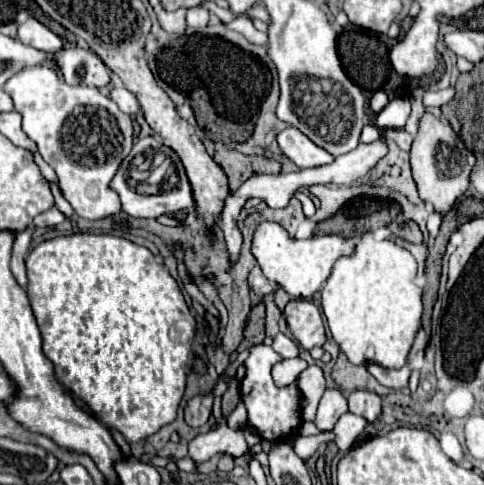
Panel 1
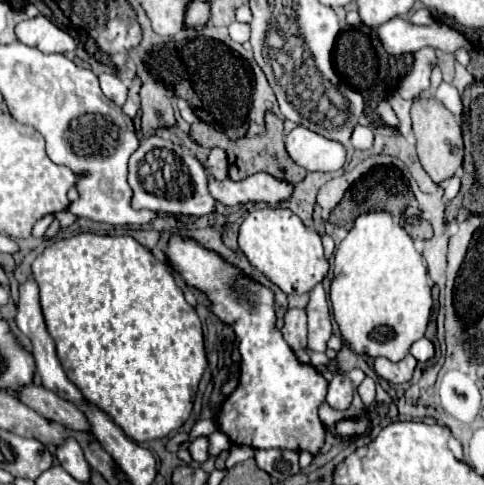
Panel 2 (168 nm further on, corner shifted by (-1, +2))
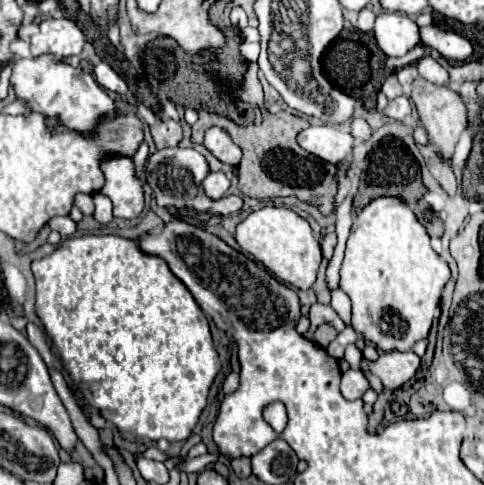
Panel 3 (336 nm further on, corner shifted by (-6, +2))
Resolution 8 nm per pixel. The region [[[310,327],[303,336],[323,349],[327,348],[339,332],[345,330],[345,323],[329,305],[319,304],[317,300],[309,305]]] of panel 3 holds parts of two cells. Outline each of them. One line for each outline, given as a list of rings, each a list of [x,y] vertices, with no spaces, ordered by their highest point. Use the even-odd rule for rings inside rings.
[[[314,300],[309,306],[308,320],[310,320],[310,327],[303,334],[304,338],[314,341],[314,331],[322,324],[330,324],[337,332],[345,330],[344,321],[339,318],[338,314],[329,305],[319,304],[317,300]]]
[[[322,324],[318,326],[316,331],[314,331],[314,341],[315,344],[319,345],[319,347],[323,347],[323,349],[327,348],[336,336],[338,336],[336,329],[333,328],[330,324]]]

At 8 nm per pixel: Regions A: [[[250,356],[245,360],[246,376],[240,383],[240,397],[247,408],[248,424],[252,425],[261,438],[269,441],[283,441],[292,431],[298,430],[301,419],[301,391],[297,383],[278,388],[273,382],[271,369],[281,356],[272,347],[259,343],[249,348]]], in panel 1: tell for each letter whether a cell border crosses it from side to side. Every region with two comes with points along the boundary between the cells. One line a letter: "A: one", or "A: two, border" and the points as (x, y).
A: one

